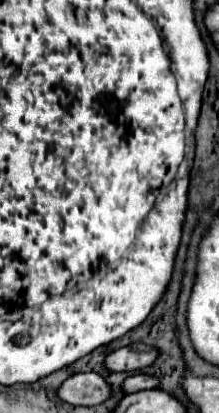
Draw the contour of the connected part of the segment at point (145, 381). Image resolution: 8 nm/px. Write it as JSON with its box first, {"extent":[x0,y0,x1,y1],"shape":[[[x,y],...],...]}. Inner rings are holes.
{"extent":[123,373,159,393],"shape":[[[145,373],[133,375],[133,377],[125,379],[125,383],[123,383],[125,393],[137,393],[137,391],[143,391],[143,389],[155,389],[155,387],[159,387],[159,379],[153,377],[153,375],[145,375]]]}

